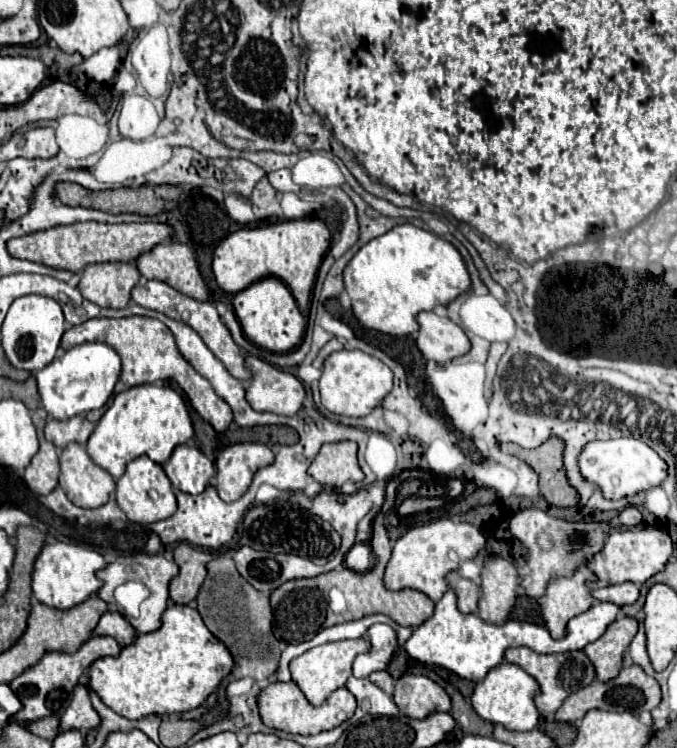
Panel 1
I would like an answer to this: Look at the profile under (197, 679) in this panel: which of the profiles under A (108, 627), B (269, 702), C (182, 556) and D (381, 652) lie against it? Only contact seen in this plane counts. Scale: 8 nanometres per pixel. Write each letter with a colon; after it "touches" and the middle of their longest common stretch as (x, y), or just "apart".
A: touches (132, 643)
B: apart
C: touches (182, 604)
D: apart

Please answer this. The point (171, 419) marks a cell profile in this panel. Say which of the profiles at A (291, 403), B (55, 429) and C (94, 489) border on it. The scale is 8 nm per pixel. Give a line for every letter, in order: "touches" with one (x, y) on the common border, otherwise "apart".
A: apart
B: touches (89, 434)
C: touches (98, 464)

